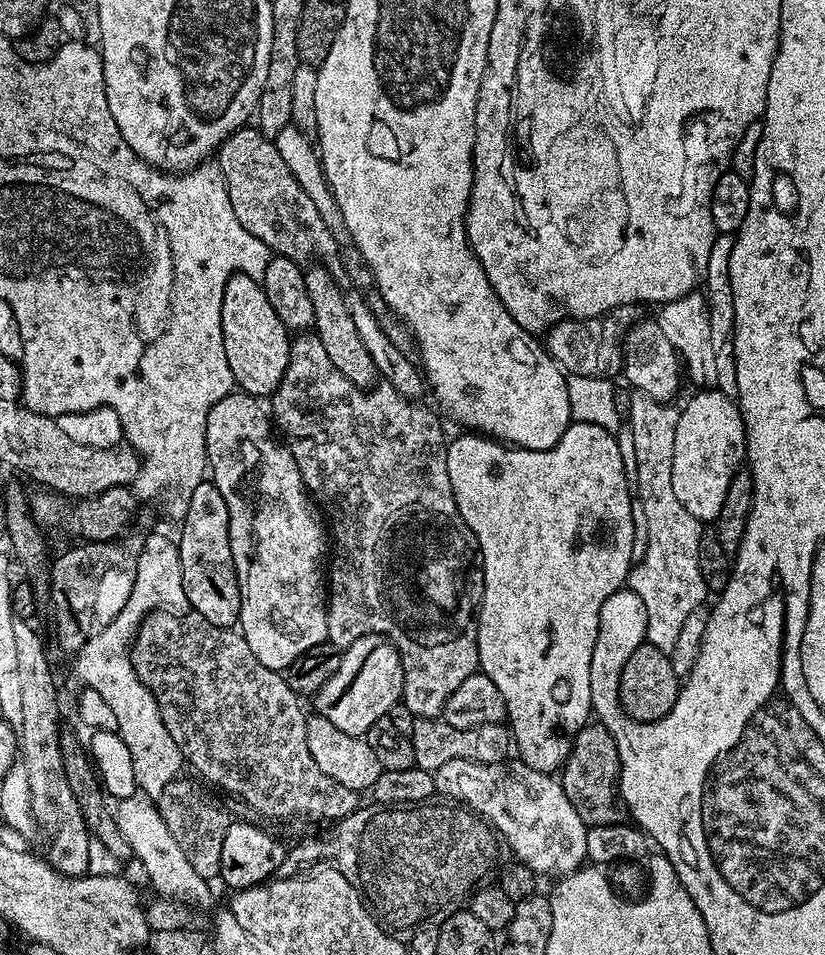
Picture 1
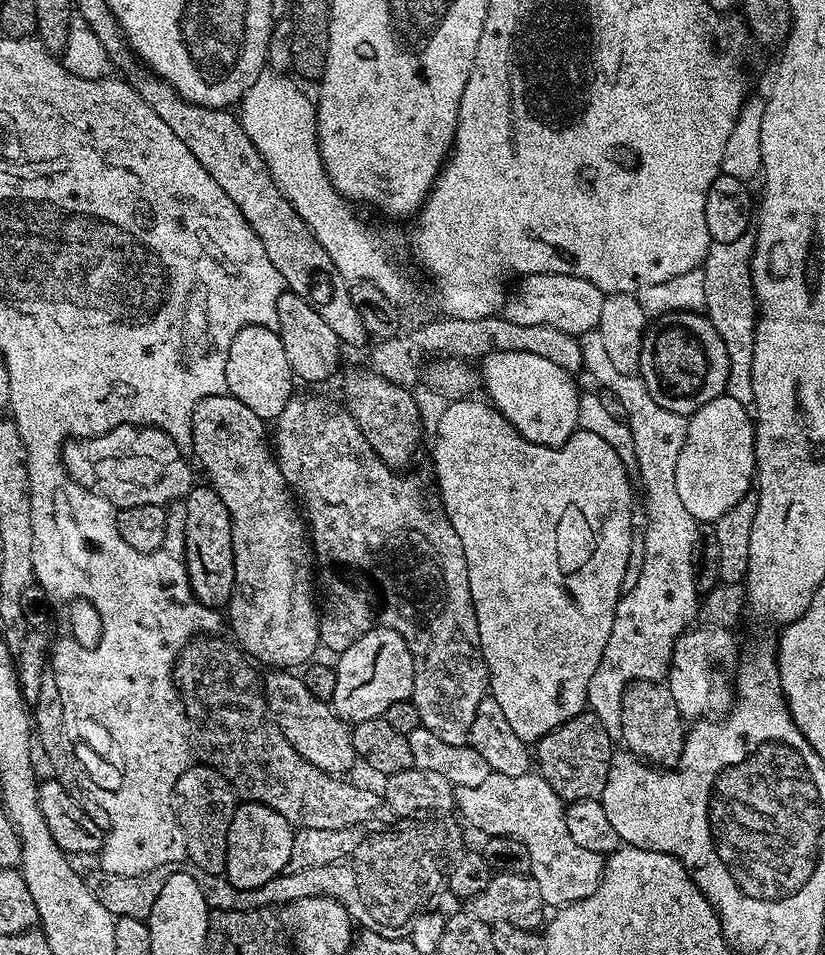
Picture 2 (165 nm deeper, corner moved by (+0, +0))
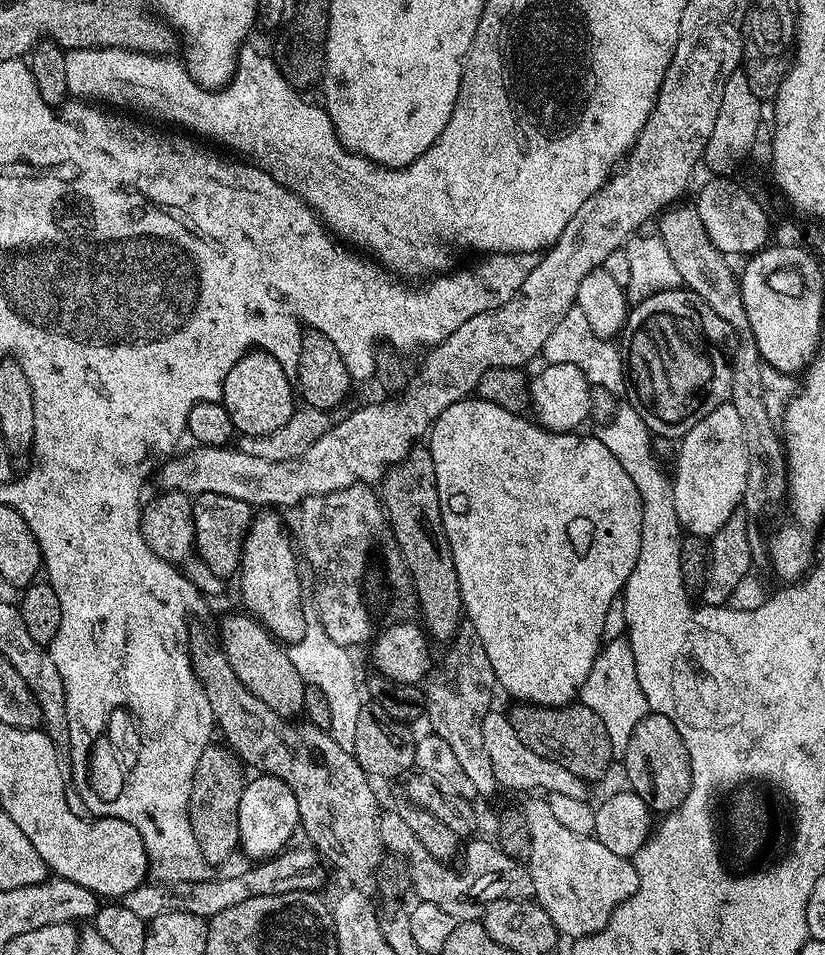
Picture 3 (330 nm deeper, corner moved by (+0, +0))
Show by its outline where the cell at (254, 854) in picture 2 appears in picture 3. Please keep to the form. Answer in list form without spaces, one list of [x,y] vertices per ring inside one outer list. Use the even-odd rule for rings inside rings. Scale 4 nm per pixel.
[[[256,774],[245,783],[242,790],[242,802],[238,802],[238,834],[240,835],[240,848],[249,856],[252,862],[271,860],[289,847],[291,838],[298,832],[300,815],[298,814],[298,798],[294,798],[294,790],[282,782],[282,778]]]

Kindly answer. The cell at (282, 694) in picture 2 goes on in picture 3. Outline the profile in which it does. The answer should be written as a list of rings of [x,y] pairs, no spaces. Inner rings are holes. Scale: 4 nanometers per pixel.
[[[240,612],[222,617],[220,636],[218,632],[218,643],[234,674],[238,674],[238,682],[242,682],[254,698],[262,698],[270,710],[289,718],[299,717],[304,711],[305,683],[298,670],[294,670],[294,662],[290,662],[285,645],[268,632],[255,616]]]

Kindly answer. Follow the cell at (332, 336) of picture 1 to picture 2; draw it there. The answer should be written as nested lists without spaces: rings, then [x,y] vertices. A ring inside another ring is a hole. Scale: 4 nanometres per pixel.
[[[374,371],[352,372],[344,380],[344,394],[348,404],[347,412],[362,430],[366,442],[394,469],[404,470],[416,456],[420,439],[424,436],[424,424],[420,421],[420,408],[402,384],[394,384]]]

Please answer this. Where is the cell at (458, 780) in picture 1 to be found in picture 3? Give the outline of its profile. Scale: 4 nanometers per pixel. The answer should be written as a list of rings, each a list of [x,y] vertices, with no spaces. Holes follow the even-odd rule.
[[[547,799],[529,800],[532,801],[523,805],[532,835],[532,853],[526,867],[532,875],[536,903],[546,910],[546,914],[550,914],[550,922],[554,922],[561,937],[579,938],[602,931],[616,907],[638,890],[636,867],[629,857],[606,850],[595,835],[579,836],[566,830],[566,826],[554,818]]]

